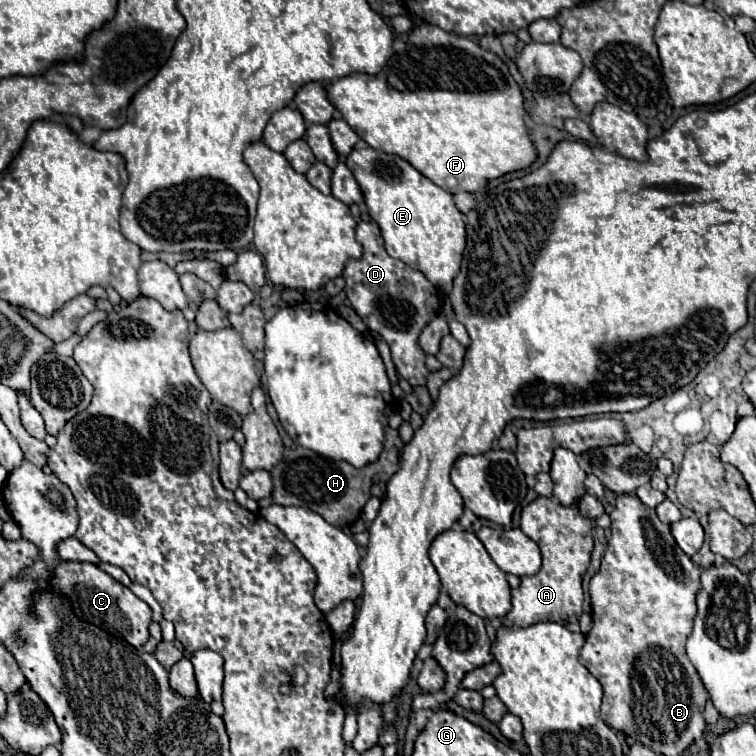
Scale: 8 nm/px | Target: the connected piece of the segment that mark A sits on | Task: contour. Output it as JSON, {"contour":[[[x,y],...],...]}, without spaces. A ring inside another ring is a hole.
{"contour":[[[537,497],[521,511],[521,531],[539,545],[543,563],[535,575],[521,577],[521,585],[511,591],[513,609],[505,615],[515,627],[529,627],[539,621],[553,621],[559,625],[577,623],[583,609],[583,575],[591,561],[593,537],[591,519],[579,513],[579,501],[571,507],[561,505],[553,497]]]}

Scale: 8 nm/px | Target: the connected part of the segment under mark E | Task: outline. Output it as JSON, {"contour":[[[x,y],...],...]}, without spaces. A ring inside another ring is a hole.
{"contour":[[[371,147],[351,151],[345,163],[361,187],[367,213],[371,215],[371,219],[379,225],[383,233],[387,253],[393,259],[399,259],[407,263],[409,267],[415,267],[417,271],[421,271],[441,293],[451,293],[453,279],[459,273],[461,257],[465,251],[465,221],[463,221],[461,211],[453,203],[453,195],[441,189],[439,185],[435,185],[433,181],[429,181],[423,173],[419,173],[405,159],[397,155],[387,155],[383,151],[375,151]]]}

